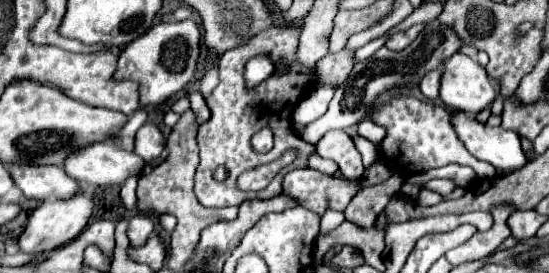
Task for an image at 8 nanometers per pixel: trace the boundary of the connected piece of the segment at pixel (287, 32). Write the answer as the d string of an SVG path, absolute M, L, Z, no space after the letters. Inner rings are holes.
M294 23L288 25L276 25L270 27L262 33L258 33L254 39L250 39L246 45L230 49L222 55L220 59L220 85L214 89L212 97L208 99L208 109L210 109L210 119L200 127L198 131L198 145L200 145L200 165L196 169L196 179L194 179L194 193L198 201L204 207L230 207L230 205L240 205L246 199L272 199L280 195L282 191L282 181L284 175L292 169L304 169L308 167L308 157L316 151L314 145L306 143L292 127L292 111L294 107L304 99L304 95L310 91L314 85L332 85L338 87L344 83L354 69L354 51L342 49L340 53L326 55L322 61L318 61L314 67L304 67L296 59L298 51L298 37L300 37L300 27ZM256 55L266 55L274 65L282 63L282 69L274 69L274 73L262 81L262 85L248 89L244 85L244 67L246 61L256 57ZM262 127L270 127L274 131L274 147L260 155L254 153L250 147L250 137L260 131ZM286 149L298 149L298 159L284 167L272 183L258 191L258 193L244 193L236 189L236 177L242 171L248 171L248 167L258 167L264 163L270 163L278 159ZM218 167L228 169L228 179L226 181L216 181L214 171Z

